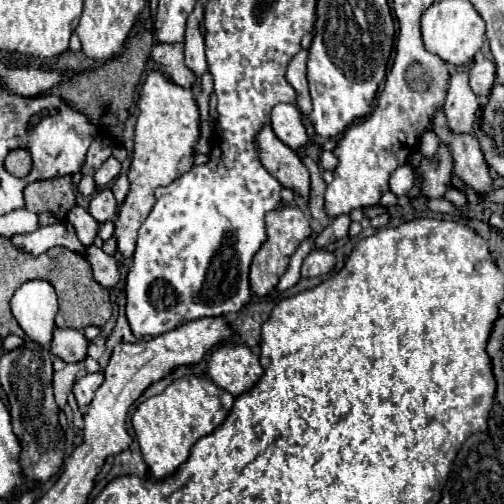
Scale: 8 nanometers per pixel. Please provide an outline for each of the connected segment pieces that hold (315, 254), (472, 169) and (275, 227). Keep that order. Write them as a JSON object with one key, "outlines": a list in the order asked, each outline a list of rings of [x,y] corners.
{"outlines":[[[[312,250],[302,264],[302,278],[316,278],[328,274],[336,264],[336,256],[328,250]]],[[[442,112],[434,116],[434,132],[440,140],[444,140],[452,154],[454,154],[454,172],[456,176],[468,184],[472,190],[476,190],[482,196],[488,196],[492,192],[492,176],[490,168],[482,156],[482,148],[478,148],[478,140],[472,134],[452,134],[446,128],[446,118]]],[[[296,206],[276,208],[276,210],[268,212],[266,214],[266,230],[268,230],[268,240],[256,252],[256,256],[252,260],[252,266],[250,266],[250,288],[252,288],[252,292],[256,296],[266,296],[266,294],[270,294],[276,288],[280,276],[288,268],[290,256],[296,252],[300,242],[310,238],[310,234],[312,234],[306,214],[300,208],[296,208]]]]}

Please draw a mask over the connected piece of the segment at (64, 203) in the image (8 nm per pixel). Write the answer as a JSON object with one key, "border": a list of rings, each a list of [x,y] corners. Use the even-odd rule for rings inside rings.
{"border":[[[72,176],[32,182],[24,190],[26,206],[34,213],[48,212],[63,220],[66,214],[76,206],[76,184]]]}

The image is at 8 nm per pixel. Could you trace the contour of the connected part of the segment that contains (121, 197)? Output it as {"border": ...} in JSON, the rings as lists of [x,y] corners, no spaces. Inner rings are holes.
{"border":[[[124,164],[124,168],[122,168],[120,176],[114,180],[114,186],[112,186],[112,194],[114,194],[116,202],[118,202],[118,206],[122,206],[122,202],[126,200],[128,190],[130,190],[130,182],[128,182],[128,176],[126,176],[126,174],[128,174],[126,166],[128,166],[128,164]]]}

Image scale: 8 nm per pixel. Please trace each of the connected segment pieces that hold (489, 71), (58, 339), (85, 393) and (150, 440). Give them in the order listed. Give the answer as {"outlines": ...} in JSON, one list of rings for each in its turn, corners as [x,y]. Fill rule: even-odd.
{"outlines":[[[[476,54],[470,70],[468,70],[468,76],[470,76],[470,88],[474,94],[478,96],[486,96],[496,80],[496,68],[494,68],[494,62],[482,54]]],[[[56,328],[54,330],[54,338],[52,338],[52,354],[58,356],[64,362],[82,362],[86,358],[86,348],[88,348],[88,340],[82,332],[78,330],[62,330]]],[[[96,372],[96,374],[86,374],[84,378],[80,378],[74,388],[72,388],[72,394],[80,406],[80,410],[84,410],[92,398],[94,398],[94,392],[98,390],[98,386],[104,382],[104,374],[102,372]]],[[[188,376],[170,384],[164,394],[144,400],[132,414],[132,426],[138,436],[142,458],[156,480],[172,476],[190,456],[192,446],[216,430],[228,416],[234,396],[218,388],[210,378]]]]}

